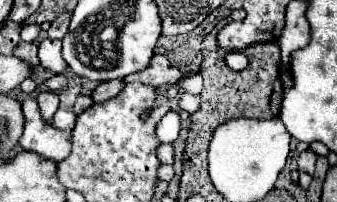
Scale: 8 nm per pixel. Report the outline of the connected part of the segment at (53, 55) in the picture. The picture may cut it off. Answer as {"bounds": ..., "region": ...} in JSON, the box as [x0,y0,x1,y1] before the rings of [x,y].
{"bounds":[38,39,68,73],"region":[[[44,39],[40,43],[40,53],[38,53],[42,67],[46,67],[52,73],[64,71],[68,65],[66,65],[60,49],[62,49],[62,41],[58,41],[58,39]]]}

